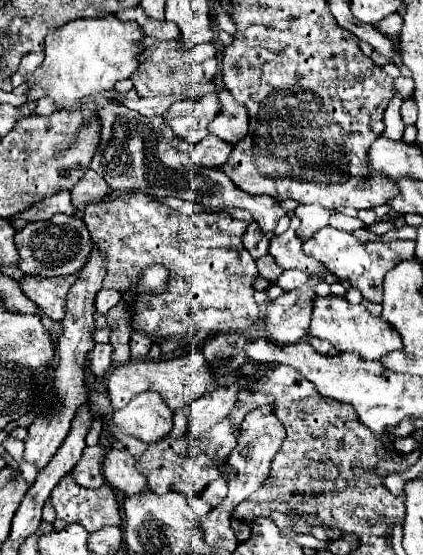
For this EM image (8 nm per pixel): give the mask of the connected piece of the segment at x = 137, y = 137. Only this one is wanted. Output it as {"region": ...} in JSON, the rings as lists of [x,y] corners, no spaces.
{"region":[[[97,99],[101,109],[101,143],[93,157],[91,169],[97,171],[111,189],[137,189],[153,197],[177,197],[183,201],[197,201],[209,209],[247,209],[261,229],[273,231],[277,221],[285,215],[285,209],[269,195],[249,195],[219,169],[203,169],[193,165],[193,145],[185,139],[177,139],[163,117],[143,117],[107,99]]]}

